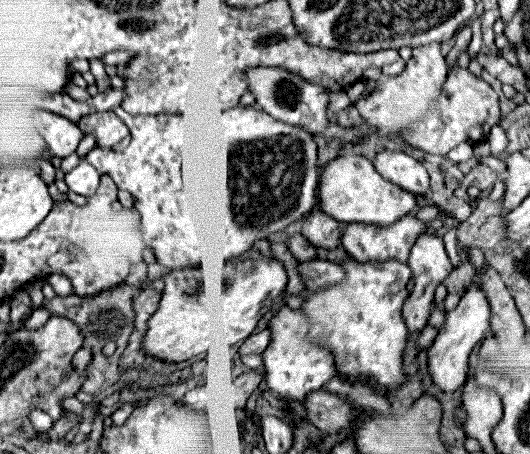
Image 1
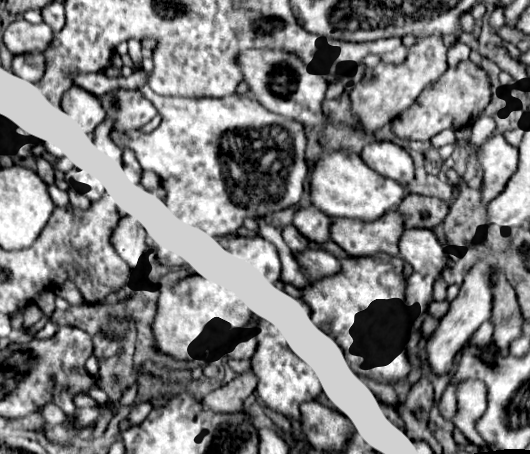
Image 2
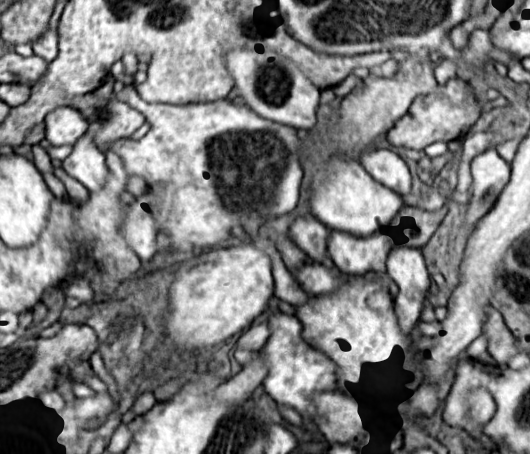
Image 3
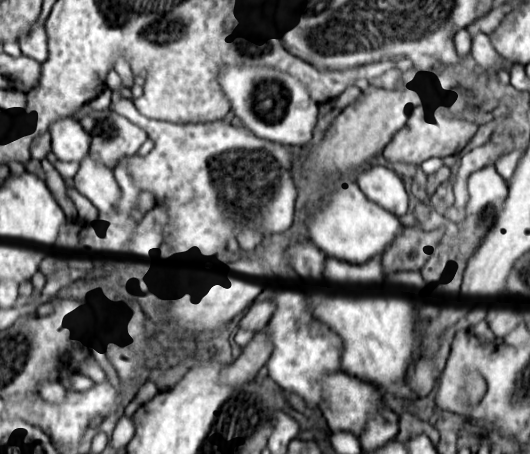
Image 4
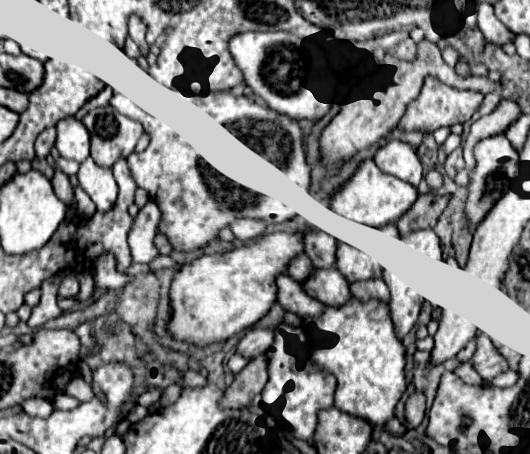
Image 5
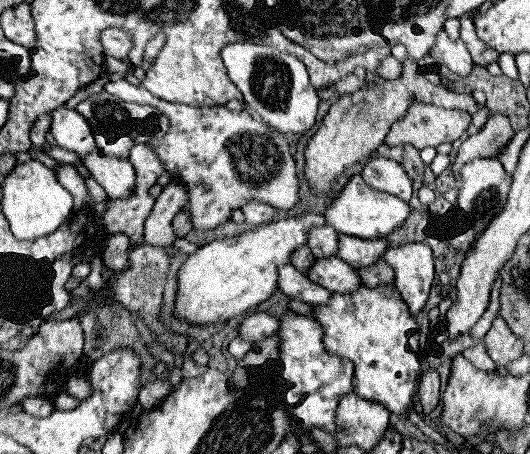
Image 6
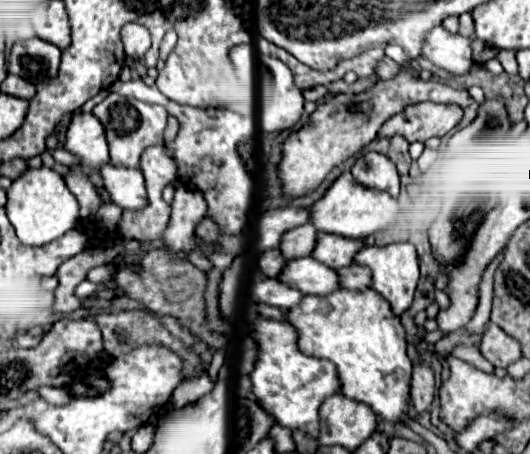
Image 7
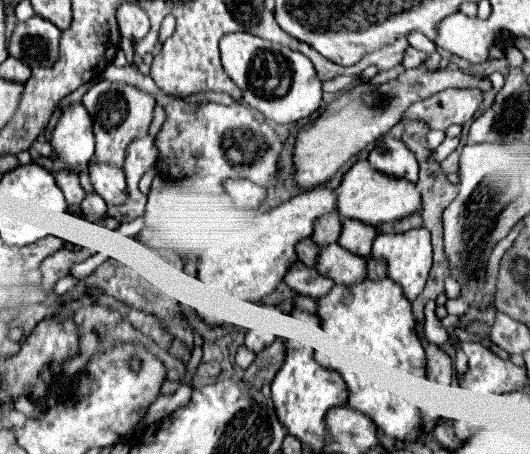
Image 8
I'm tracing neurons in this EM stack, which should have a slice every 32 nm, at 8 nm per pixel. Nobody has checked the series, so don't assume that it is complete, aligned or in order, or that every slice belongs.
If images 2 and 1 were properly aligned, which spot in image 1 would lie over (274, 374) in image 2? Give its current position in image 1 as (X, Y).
(287, 364)

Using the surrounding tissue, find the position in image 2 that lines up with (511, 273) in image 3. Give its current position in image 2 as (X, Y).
(529, 249)

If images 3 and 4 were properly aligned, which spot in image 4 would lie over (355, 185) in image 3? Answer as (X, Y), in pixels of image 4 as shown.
(348, 206)

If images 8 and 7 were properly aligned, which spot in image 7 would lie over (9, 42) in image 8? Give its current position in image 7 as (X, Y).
(9, 62)

